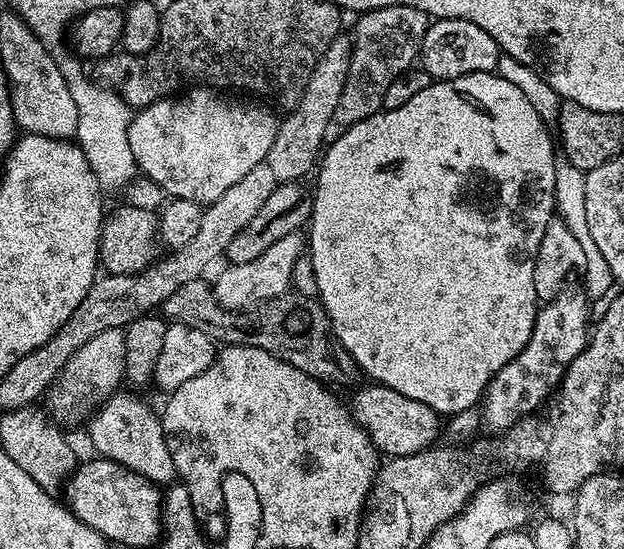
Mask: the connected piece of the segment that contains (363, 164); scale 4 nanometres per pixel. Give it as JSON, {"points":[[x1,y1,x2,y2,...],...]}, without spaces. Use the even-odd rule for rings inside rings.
{"points":[[493,71,464,74,455,80,434,80,424,90,420,90,420,94,413,96,409,104,399,108,387,108,376,113,372,118,364,118,364,122,356,122,350,128,338,134,338,137,334,140,334,145,332,145,332,140,329,145,329,148,331,147,330,153,328,153,328,148,325,155,321,157,320,167,317,169,317,172,319,171,318,185,312,188,313,208,308,221,308,229,310,228,310,236,308,232,308,255,312,262,312,270,316,270,317,299,330,320,333,336,342,345,343,350,354,359,359,369,365,375,366,372,370,375,369,379,373,383,383,384,392,390,402,392,404,398,414,398,416,402,424,402,424,406,428,406,434,412,449,418,457,414,457,412,474,408,483,399,484,386,490,383,490,379,504,365,512,362,520,354,520,350,524,350,528,338,532,338,532,330,534,329,535,313,532,308,530,312,530,300,532,301,532,289,534,287,534,255,540,250,540,242,544,238,544,230,547,224,555,219,556,216,554,206,554,187,556,186,556,159,554,160,554,152,556,156,556,144,552,139,551,129,549,132,546,128,549,128,547,121,542,120,540,114,536,114,532,102,528,102,528,98,524,98,524,94,520,94,520,90,516,90,516,86,512,86,512,82,508,82,504,77,498,75,497,71]]}

